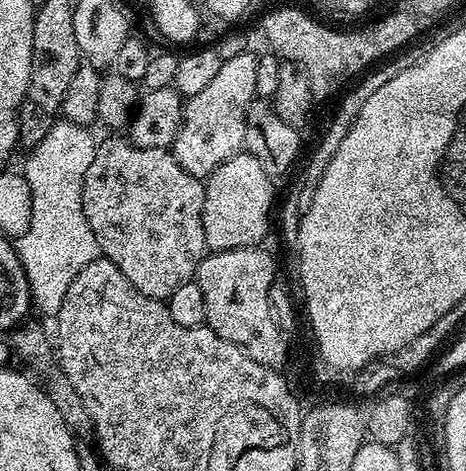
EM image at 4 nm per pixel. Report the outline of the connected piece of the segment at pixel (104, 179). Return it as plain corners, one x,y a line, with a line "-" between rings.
108,136
105,142
101,141
94,152
94,160
90,160
90,168
86,168
86,180
82,184
82,208
86,216
86,224
90,224
90,232
94,232
94,240
98,240
98,248
101,255
110,259
116,265
118,272
128,281
134,289
142,292
147,298
159,298
167,300
178,288
178,284
186,284
193,281
196,269
201,260
204,259
206,247
204,244
204,229
202,228
202,208
204,207
204,182
199,178
190,176
182,164
168,148
142,148
135,146
131,140
124,136

